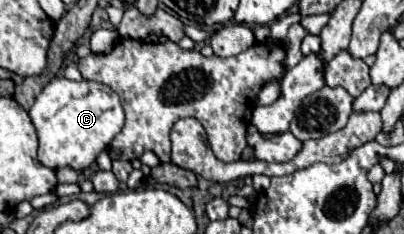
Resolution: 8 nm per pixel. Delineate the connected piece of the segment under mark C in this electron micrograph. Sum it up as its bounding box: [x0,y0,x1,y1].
[28,77,124,171]

